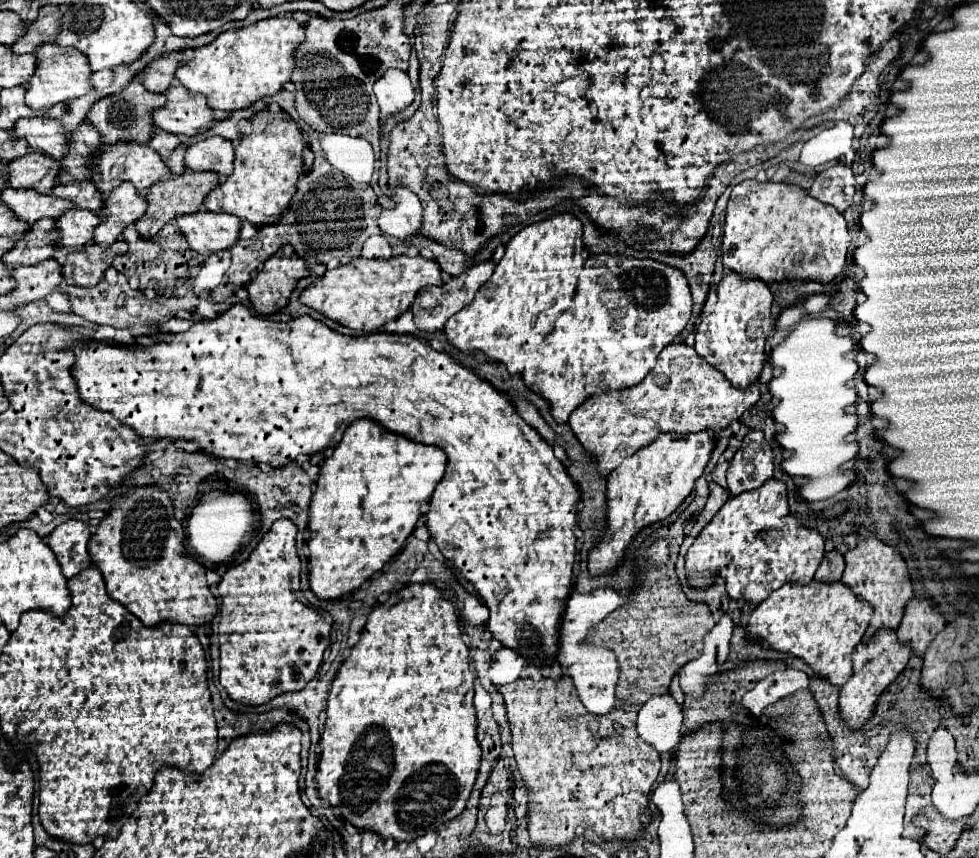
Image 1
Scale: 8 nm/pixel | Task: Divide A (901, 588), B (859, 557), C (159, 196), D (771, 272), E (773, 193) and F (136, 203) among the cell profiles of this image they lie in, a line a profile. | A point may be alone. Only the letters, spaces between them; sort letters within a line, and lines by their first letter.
A B
C
D E
F

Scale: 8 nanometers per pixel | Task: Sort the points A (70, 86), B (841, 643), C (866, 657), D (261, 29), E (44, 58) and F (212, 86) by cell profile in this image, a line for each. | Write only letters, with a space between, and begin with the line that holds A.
A E
B
C
D F

